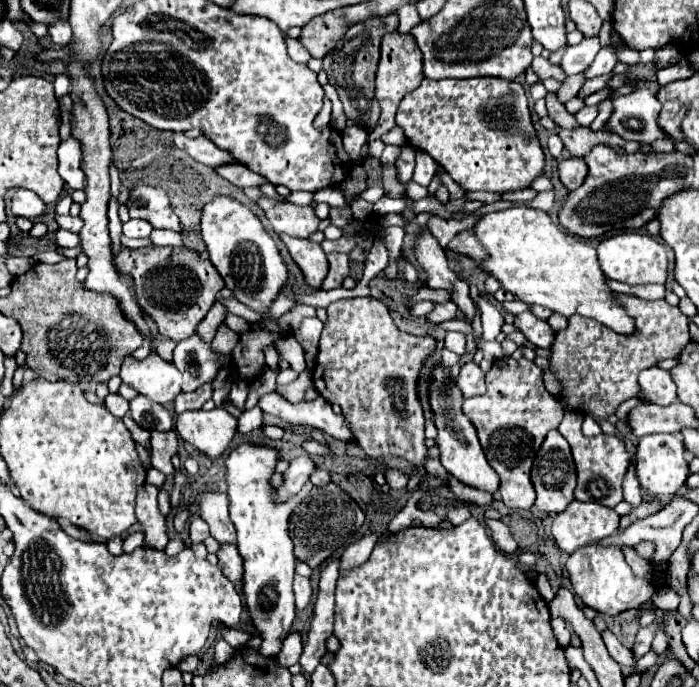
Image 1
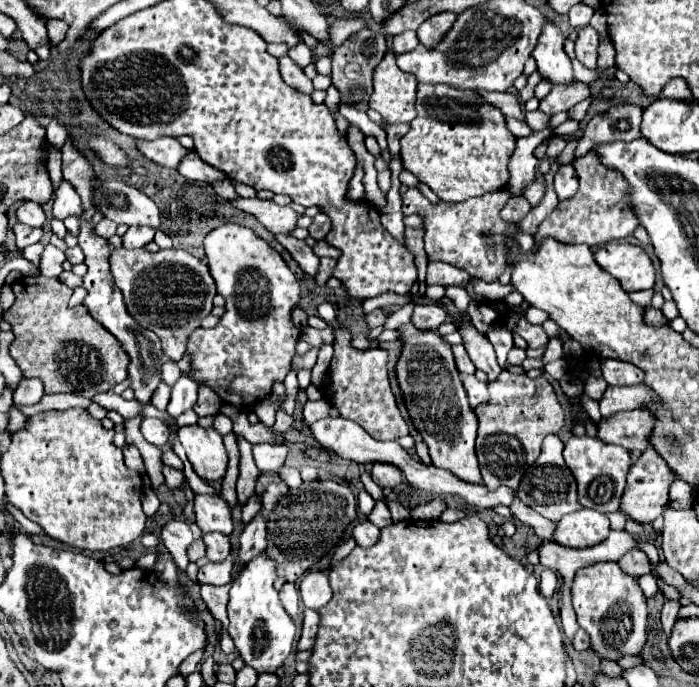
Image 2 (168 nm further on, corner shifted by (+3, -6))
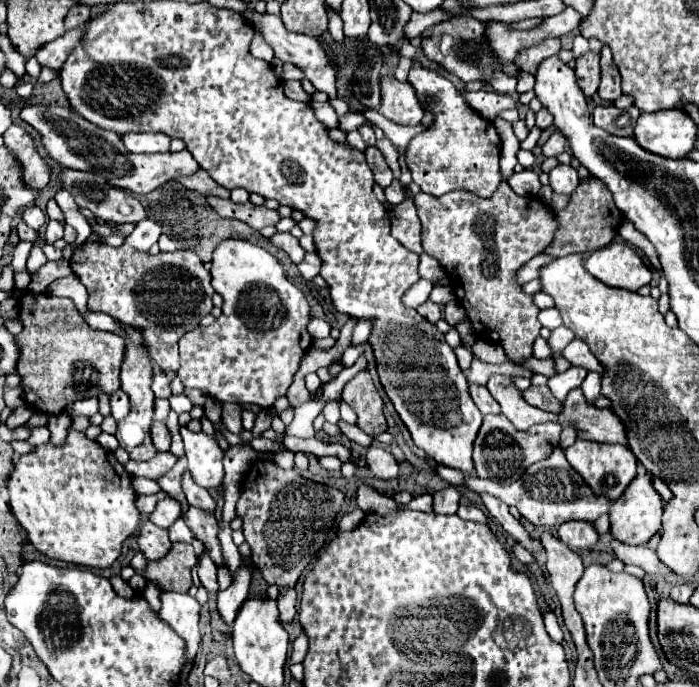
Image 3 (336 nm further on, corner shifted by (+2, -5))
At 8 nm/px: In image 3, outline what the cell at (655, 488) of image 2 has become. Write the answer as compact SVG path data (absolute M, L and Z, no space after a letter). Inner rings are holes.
M651 473L637 475L629 483L629 487L623 491L621 499L617 499L609 509L611 533L613 533L615 539L629 543L629 545L647 543L661 527L661 513L663 513L663 499L653 487L653 475Z

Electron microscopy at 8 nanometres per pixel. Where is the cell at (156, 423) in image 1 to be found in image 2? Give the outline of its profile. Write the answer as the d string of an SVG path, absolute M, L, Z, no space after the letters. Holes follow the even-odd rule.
M144 418L142 422L142 434L144 438L154 444L154 446L164 446L168 444L168 438L170 438L170 428L166 426L164 420L160 418Z

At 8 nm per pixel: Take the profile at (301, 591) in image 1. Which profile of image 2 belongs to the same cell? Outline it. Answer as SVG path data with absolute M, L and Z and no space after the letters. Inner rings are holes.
M284 584L280 590L280 602L284 606L284 610L296 618L298 608L300 608L300 594L298 594L298 586L296 584Z

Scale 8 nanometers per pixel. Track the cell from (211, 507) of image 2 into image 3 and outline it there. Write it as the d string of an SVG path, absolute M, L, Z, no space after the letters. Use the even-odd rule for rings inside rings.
M185 471L185 475L183 475L183 493L185 493L189 505L199 507L199 509L215 515L215 509L217 509L215 499L211 497L211 493L205 487L201 487L201 485L197 485L193 481L193 477L189 475L189 471Z

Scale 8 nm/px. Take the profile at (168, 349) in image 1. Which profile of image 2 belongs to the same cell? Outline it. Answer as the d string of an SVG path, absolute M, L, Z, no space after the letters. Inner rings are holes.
M168 360L168 362L162 366L162 382L168 384L168 386L172 386L172 384L176 384L178 378L180 378L180 368L178 368L178 364L172 362L172 360Z

